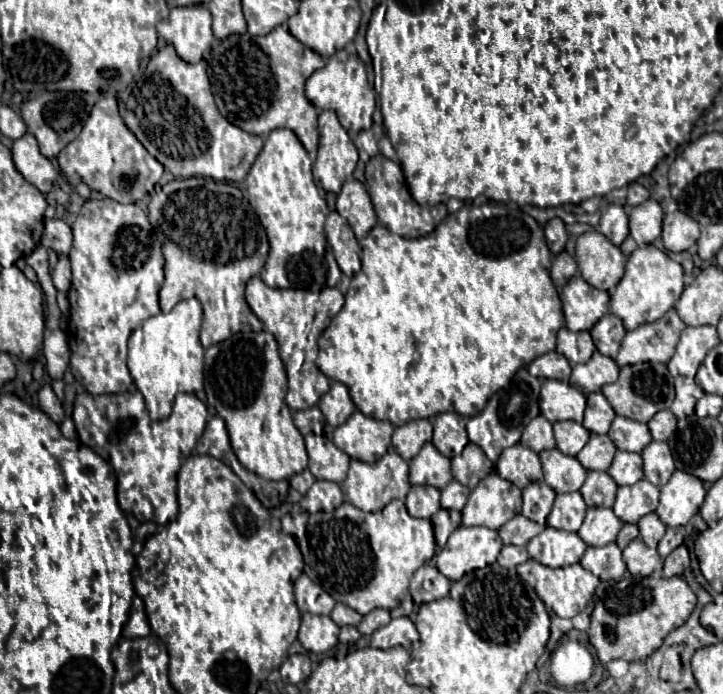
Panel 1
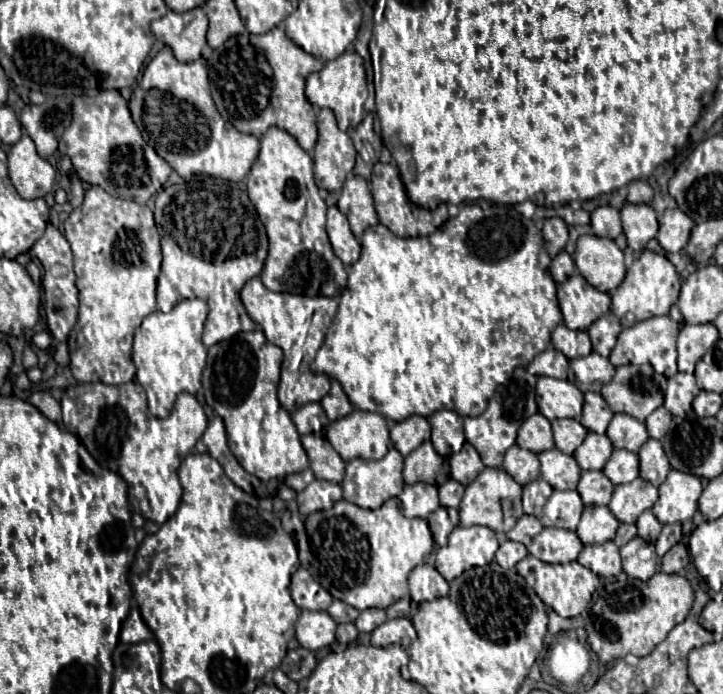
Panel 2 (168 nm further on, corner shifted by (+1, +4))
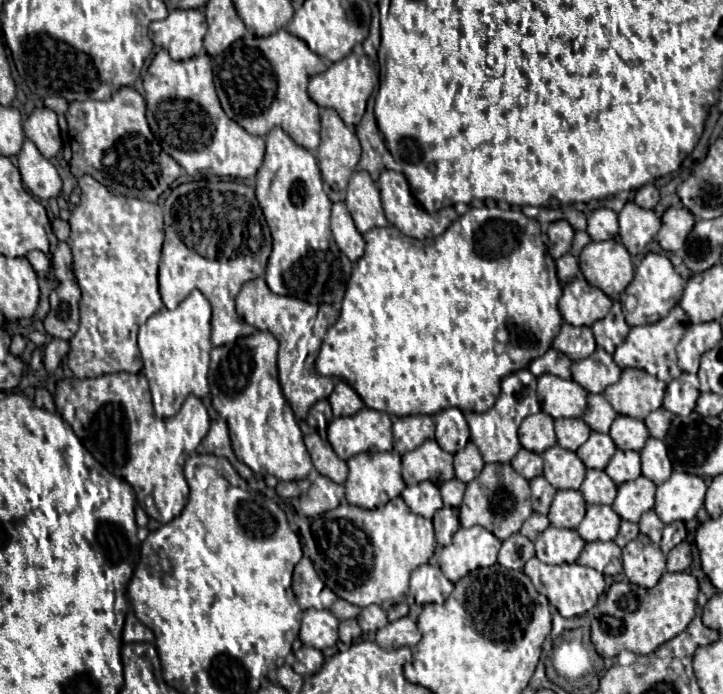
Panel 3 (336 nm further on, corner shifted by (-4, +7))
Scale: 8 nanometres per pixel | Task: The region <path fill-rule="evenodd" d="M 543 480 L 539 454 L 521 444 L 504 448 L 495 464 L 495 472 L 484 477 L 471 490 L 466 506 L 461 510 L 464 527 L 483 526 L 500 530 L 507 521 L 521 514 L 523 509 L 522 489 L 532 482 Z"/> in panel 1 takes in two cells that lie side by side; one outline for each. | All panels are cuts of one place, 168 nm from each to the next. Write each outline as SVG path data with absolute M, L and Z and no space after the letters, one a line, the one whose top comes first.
M521 444L504 448L495 464L495 472L520 490L532 482L543 480L539 454Z
M498 472L484 477L471 490L466 506L461 510L461 522L464 527L483 526L492 530L500 530L507 521L521 514L523 509L522 491L514 483L502 479Z

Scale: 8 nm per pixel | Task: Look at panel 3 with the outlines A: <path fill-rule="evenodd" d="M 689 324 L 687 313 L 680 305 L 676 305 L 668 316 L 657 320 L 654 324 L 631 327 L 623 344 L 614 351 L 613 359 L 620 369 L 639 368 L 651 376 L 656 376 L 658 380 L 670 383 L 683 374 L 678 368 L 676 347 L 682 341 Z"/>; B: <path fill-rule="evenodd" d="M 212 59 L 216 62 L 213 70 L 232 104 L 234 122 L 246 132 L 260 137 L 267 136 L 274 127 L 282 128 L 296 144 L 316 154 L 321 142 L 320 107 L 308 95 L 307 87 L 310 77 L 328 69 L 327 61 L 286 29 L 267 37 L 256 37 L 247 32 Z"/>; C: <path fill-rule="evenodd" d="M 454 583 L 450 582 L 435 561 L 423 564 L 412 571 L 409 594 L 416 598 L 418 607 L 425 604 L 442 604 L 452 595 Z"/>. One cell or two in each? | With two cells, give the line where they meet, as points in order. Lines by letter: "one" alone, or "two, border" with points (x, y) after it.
A: one
B: one
C: one

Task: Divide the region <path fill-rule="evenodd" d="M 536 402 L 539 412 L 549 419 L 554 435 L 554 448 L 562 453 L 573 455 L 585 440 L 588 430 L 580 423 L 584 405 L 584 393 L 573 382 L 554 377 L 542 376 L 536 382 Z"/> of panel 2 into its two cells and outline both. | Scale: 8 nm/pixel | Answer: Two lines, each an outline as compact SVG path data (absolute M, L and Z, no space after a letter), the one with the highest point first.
M542 376L536 382L536 402L539 412L549 419L581 420L584 393L573 382Z
M560 418L551 422L554 435L554 448L562 453L573 455L585 440L588 430L578 419Z

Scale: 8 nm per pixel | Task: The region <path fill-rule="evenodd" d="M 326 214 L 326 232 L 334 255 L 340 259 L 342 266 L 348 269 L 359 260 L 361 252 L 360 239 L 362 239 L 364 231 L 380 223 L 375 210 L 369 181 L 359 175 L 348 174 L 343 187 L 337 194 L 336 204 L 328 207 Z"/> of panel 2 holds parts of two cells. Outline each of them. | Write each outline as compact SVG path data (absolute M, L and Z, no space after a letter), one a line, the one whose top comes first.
M348 174L337 194L335 206L347 216L351 232L357 240L362 239L366 229L380 223L369 181L359 175Z
M335 205L328 207L326 214L326 232L334 255L340 259L342 266L348 269L359 260L360 240L357 240L353 232L351 232L347 216L343 215Z

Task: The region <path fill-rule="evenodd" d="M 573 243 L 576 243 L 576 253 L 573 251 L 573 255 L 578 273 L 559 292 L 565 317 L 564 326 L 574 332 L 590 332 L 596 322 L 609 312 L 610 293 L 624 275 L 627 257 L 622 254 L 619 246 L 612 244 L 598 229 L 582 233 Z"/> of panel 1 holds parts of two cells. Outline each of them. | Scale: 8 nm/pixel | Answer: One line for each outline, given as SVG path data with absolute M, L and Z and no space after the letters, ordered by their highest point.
M598 229L582 233L573 243L576 243L573 255L578 273L592 287L611 293L622 279L627 263L620 247L601 235Z
M579 273L563 285L559 297L565 317L564 326L570 331L590 332L596 322L609 312L611 294L592 287Z

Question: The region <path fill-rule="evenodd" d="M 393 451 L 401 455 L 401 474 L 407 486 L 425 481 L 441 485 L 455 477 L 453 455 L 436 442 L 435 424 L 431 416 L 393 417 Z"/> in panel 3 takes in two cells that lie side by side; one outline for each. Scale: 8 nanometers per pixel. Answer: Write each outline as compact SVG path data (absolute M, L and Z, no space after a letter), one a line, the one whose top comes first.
M431 416L393 417L393 451L402 455L429 439L435 439L435 424Z
M436 439L425 440L422 445L415 450L405 452L401 455L401 474L404 483L412 486L420 482L429 481L436 485L441 485L455 477L453 468L453 455L446 452Z

